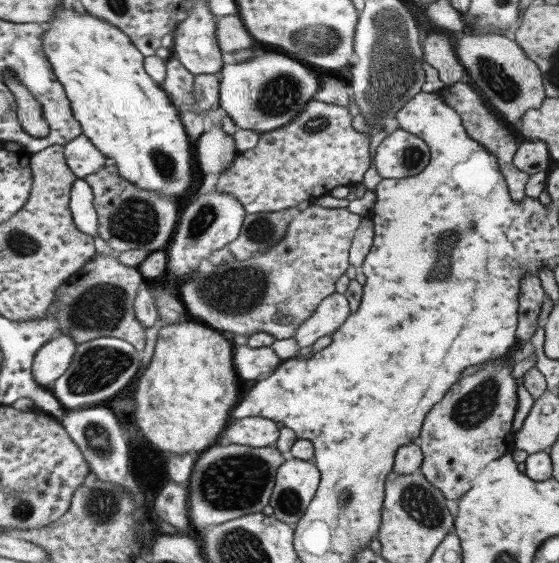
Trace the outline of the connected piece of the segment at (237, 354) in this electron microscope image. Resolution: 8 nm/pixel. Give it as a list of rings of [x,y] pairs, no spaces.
[[[246,344],[234,348],[234,367],[245,381],[257,381],[257,378],[261,378],[263,374],[275,372],[282,362],[271,346],[249,348]]]

